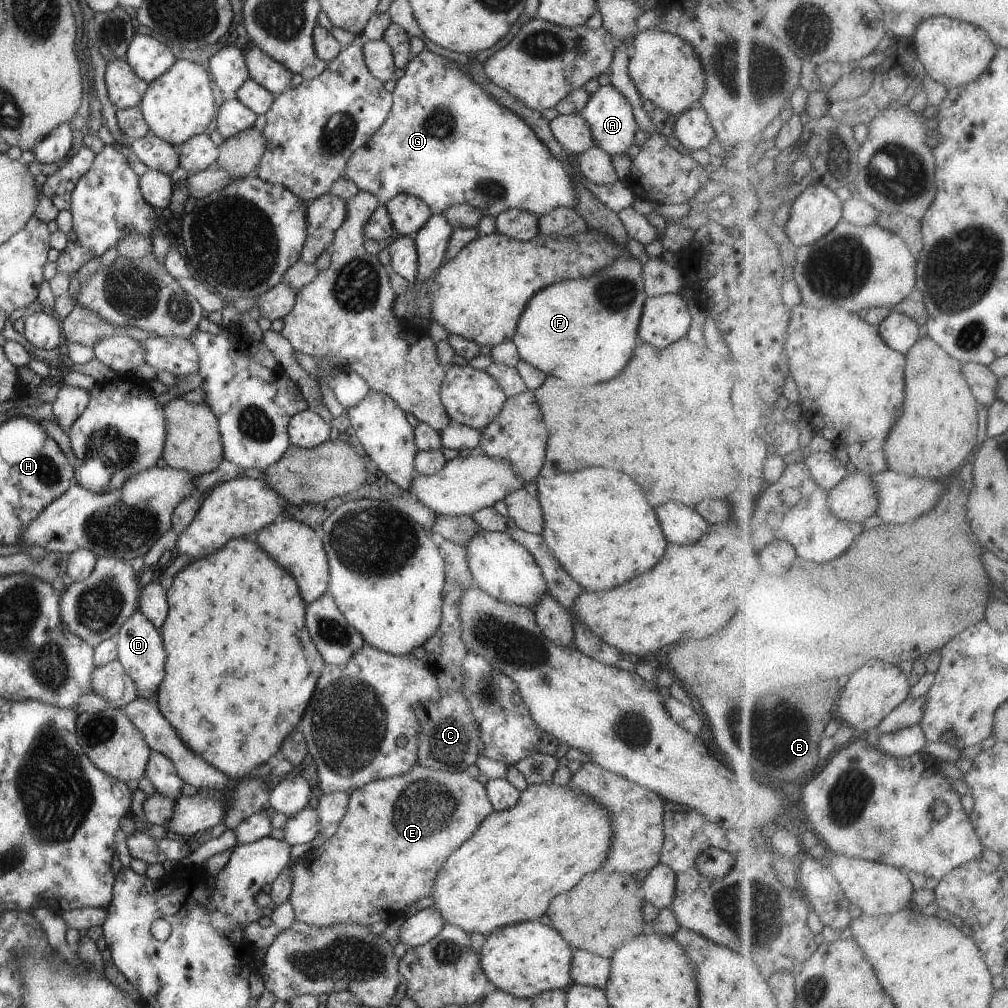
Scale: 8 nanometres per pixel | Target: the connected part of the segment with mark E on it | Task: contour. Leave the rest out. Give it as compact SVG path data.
M413 766L410 772L406 774L370 781L350 793L347 811L344 818L340 821L338 830L330 838L324 840L322 844L312 846L304 855L298 857L295 860L295 865L291 869L293 887L289 900L293 904L296 921L305 922L310 926L325 927L332 926L332 924L336 923L351 922L372 925L374 922L380 920L387 920L390 924L398 918L404 917L404 910L406 908L412 907L413 904L421 898L433 894L435 878L438 876L438 871L442 868L446 859L459 846L462 846L464 842L474 834L474 831L480 826L480 823L494 811L486 794L485 786L482 785L478 779L470 776L467 770L446 772L432 770L432 768L424 768L424 766Z

